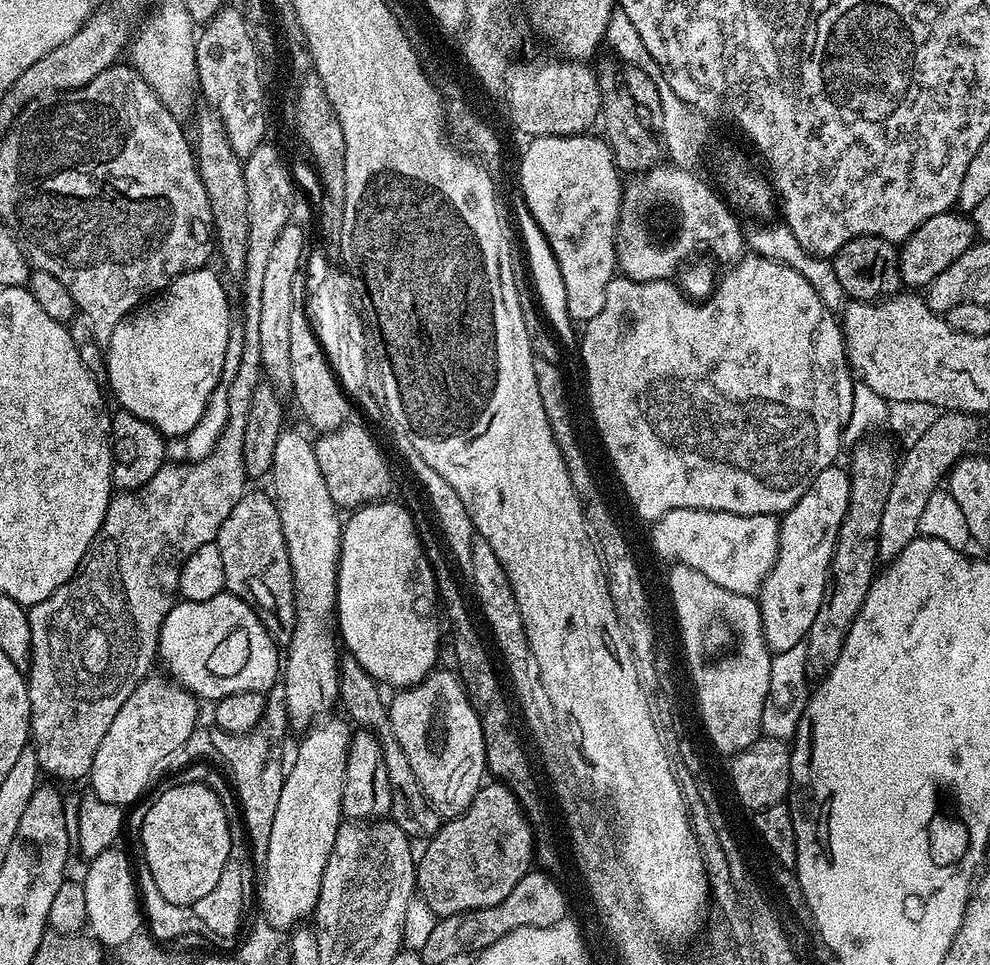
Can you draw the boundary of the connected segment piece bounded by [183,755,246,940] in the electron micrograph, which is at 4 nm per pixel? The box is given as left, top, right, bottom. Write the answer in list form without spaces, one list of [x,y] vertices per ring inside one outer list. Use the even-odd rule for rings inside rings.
[[[215,755],[212,756],[192,756],[184,764],[184,772],[188,774],[199,774],[205,780],[210,781],[220,792],[220,797],[224,803],[226,810],[226,822],[230,828],[230,850],[226,854],[226,862],[222,862],[222,874],[218,874],[218,882],[214,882],[214,887],[206,890],[206,894],[202,894],[202,898],[198,898],[195,902],[196,912],[200,915],[200,924],[208,927],[216,936],[228,940],[231,936],[236,936],[240,932],[240,923],[244,920],[244,868],[246,869],[246,837],[244,835],[244,813],[240,811],[240,802],[238,799],[237,789],[234,787],[233,781],[230,779],[229,773],[226,771],[225,765],[221,763]]]

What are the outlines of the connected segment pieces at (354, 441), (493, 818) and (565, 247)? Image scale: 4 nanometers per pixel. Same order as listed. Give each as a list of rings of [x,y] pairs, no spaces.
[[[346,422],[333,432],[317,435],[314,440],[318,470],[326,478],[326,487],[330,489],[330,498],[334,498],[337,509],[355,510],[361,504],[370,504],[387,497],[388,464],[376,445],[376,440],[360,424]]]
[[[499,787],[486,788],[477,791],[466,810],[447,817],[443,830],[434,834],[434,838],[423,841],[415,853],[412,894],[415,903],[422,905],[433,918],[458,914],[462,910],[474,910],[478,906],[486,906],[486,902],[494,902],[494,898],[498,898],[498,894],[502,894],[502,890],[514,882],[516,875],[525,871],[528,833],[524,831],[524,822],[516,811],[516,804]]]
[[[581,134],[579,136],[538,136],[527,141],[528,149],[524,152],[524,157],[520,160],[520,188],[522,197],[530,214],[534,216],[534,222],[541,228],[545,235],[546,242],[550,244],[550,249],[554,252],[554,257],[558,260],[558,267],[562,270],[563,281],[566,284],[567,305],[569,316],[574,322],[587,322],[594,319],[598,310],[602,310],[602,302],[606,302],[606,286],[617,275],[618,265],[616,262],[616,228],[620,224],[620,202],[622,199],[622,173],[616,167],[616,159],[612,156],[611,149],[608,148],[607,140],[597,138],[591,140],[591,135]]]

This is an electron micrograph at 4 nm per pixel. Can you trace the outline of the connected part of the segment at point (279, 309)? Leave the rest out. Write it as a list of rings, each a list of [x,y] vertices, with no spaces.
[[[290,222],[274,241],[270,258],[266,261],[262,281],[262,314],[258,321],[258,346],[262,350],[260,367],[263,375],[275,386],[277,392],[288,394],[292,391],[290,374],[290,313],[294,311],[294,278],[301,275],[302,261],[306,256],[304,232]]]

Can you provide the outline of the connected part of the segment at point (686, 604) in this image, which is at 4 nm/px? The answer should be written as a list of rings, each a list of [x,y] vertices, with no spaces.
[[[673,563],[669,568],[672,569],[666,572],[668,594],[672,608],[680,608],[681,638],[685,643],[684,656],[688,660],[686,672],[692,675],[690,684],[697,689],[700,715],[704,728],[707,728],[707,736],[721,753],[737,753],[740,756],[744,752],[744,744],[748,744],[752,736],[760,740],[758,717],[762,715],[762,686],[773,658],[761,633],[759,605],[753,597],[734,594],[726,590],[726,586],[710,582],[706,574],[698,574],[698,570],[690,566]]]

